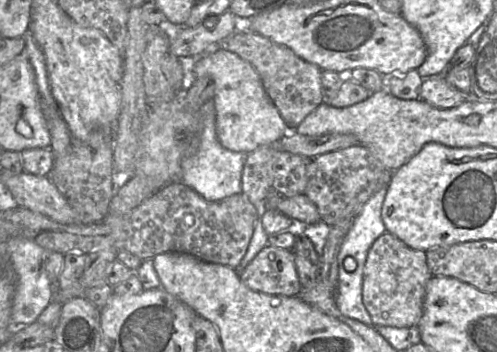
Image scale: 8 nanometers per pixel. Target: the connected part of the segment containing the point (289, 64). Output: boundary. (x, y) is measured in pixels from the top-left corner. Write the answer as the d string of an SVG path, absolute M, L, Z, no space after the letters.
M249 30L237 31L223 43L222 49L237 54L255 68L267 95L289 130L296 130L309 114L325 102L322 70L316 64L297 56L290 48Z

